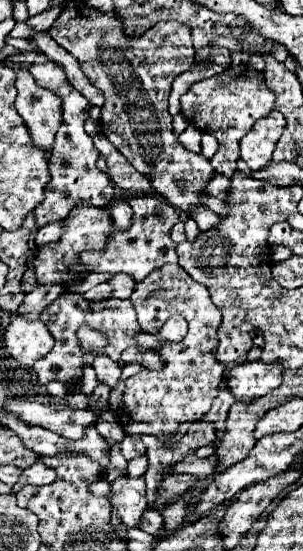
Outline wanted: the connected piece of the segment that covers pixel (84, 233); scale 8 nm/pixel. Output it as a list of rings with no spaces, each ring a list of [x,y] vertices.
[[[79,204],[71,210],[67,216],[67,226],[63,230],[63,238],[59,238],[59,246],[39,246],[35,252],[35,276],[37,276],[37,286],[55,286],[61,284],[65,288],[79,284],[87,276],[87,268],[79,266],[79,254],[83,250],[103,250],[107,238],[113,232],[113,216],[109,206],[107,208],[97,208],[91,204]]]

